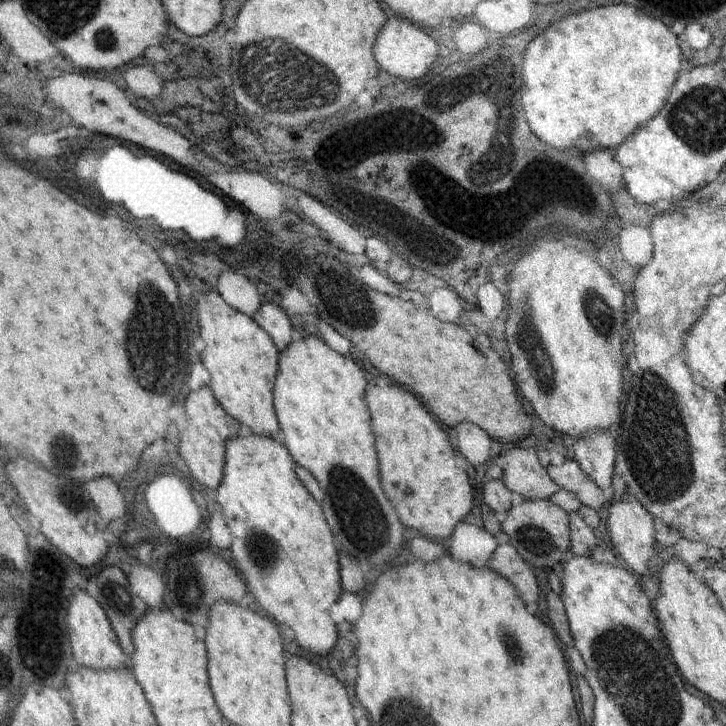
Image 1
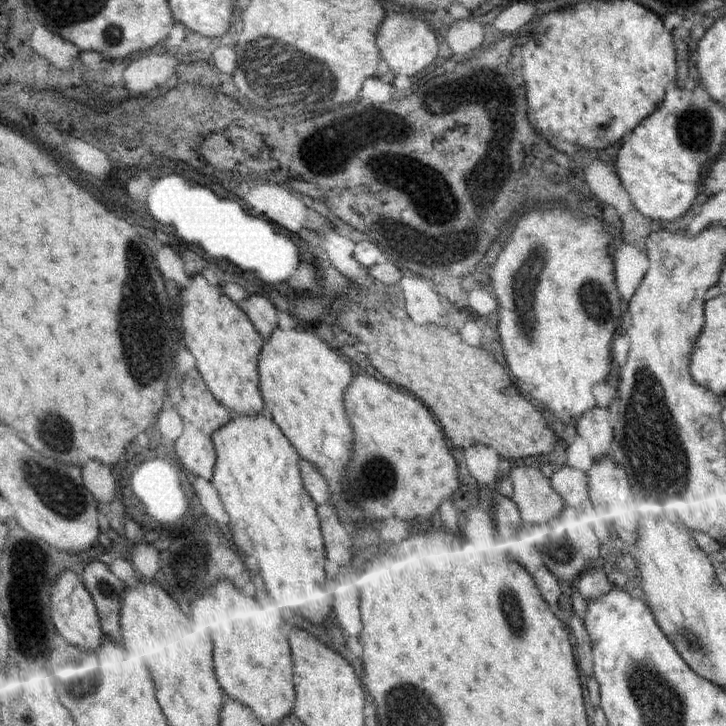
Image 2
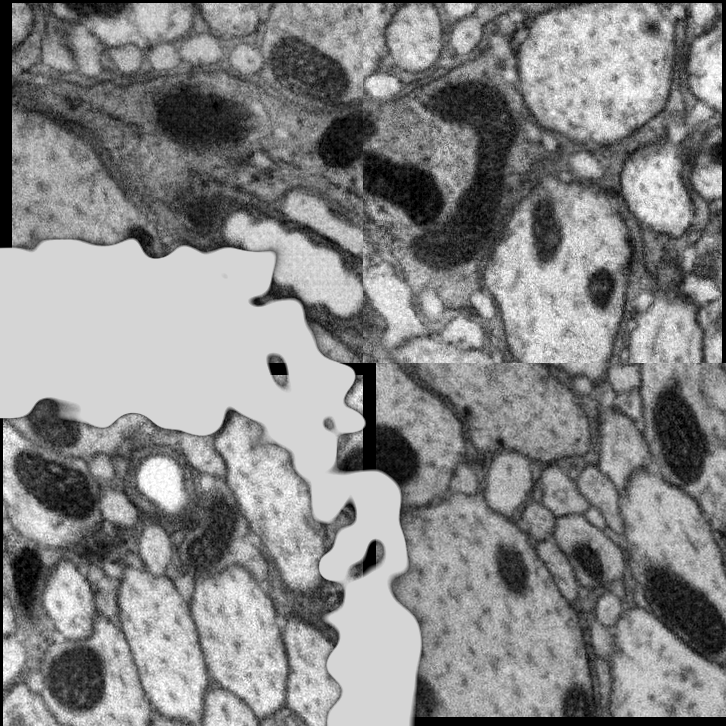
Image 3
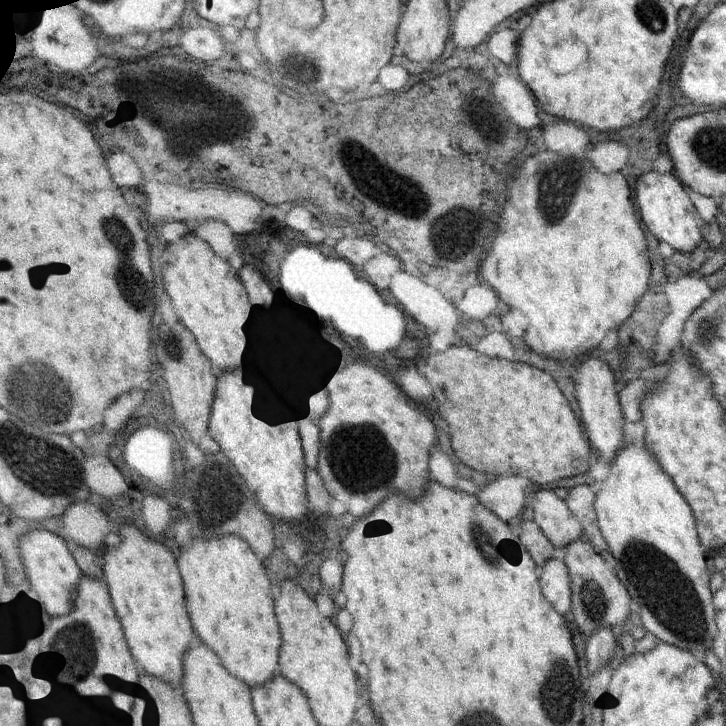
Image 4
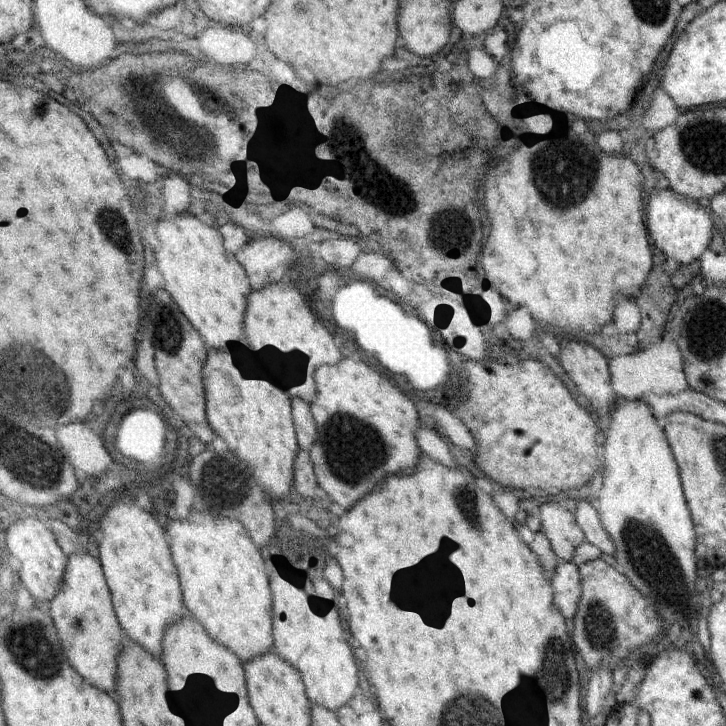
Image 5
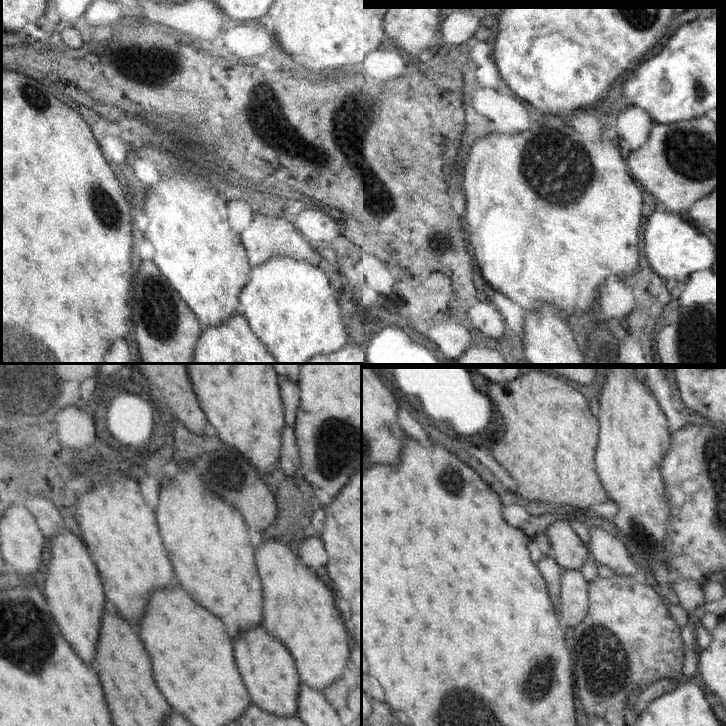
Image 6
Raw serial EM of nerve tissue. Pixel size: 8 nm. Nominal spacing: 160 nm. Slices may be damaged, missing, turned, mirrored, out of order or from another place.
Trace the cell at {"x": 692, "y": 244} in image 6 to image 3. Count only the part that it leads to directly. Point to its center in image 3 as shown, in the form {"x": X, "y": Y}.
{"x": 653, "y": 187}

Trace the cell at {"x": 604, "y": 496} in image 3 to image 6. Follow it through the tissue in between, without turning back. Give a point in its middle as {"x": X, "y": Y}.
{"x": 607, "y": 548}

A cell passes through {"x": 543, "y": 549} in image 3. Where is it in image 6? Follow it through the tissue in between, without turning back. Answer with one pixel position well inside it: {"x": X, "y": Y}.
{"x": 575, "y": 601}

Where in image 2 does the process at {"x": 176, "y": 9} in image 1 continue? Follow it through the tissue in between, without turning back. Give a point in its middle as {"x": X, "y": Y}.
{"x": 204, "y": 4}

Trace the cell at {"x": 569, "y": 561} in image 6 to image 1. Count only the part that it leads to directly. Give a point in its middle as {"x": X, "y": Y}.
{"x": 524, "y": 475}

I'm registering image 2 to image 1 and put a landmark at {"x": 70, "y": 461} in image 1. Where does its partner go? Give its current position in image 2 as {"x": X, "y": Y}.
{"x": 64, "y": 463}

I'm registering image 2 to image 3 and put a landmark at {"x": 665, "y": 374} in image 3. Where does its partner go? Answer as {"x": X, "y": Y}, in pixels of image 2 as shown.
{"x": 646, "y": 386}

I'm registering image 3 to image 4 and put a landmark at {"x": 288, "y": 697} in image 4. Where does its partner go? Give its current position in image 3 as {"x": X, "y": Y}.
{"x": 291, "y": 708}

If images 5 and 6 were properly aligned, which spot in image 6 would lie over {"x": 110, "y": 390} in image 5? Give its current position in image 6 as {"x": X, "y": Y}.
{"x": 106, "y": 391}

